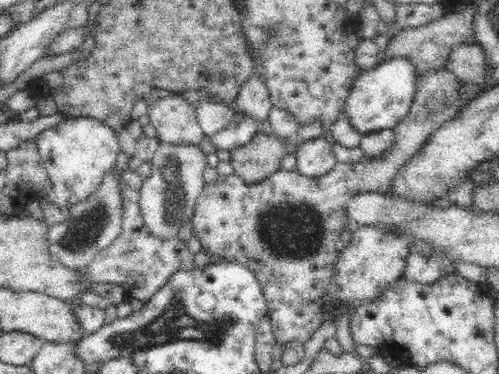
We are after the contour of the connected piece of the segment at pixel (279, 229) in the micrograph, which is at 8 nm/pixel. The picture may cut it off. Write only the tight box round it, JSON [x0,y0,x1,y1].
[190,65,468,347]

